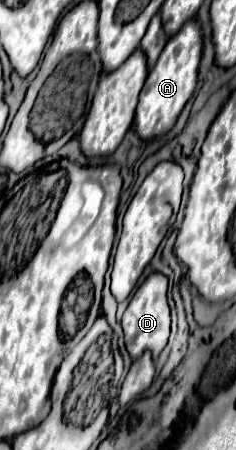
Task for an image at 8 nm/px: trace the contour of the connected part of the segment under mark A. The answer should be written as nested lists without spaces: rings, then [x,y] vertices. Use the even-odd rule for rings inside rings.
[[[189,19],[179,29],[179,33],[175,33],[167,41],[155,67],[149,71],[149,77],[139,95],[139,105],[135,113],[135,131],[141,139],[159,137],[167,133],[177,121],[181,109],[185,107],[185,103],[189,101],[189,97],[197,87],[197,67],[201,60],[201,47],[203,47],[203,35],[195,19]]]

